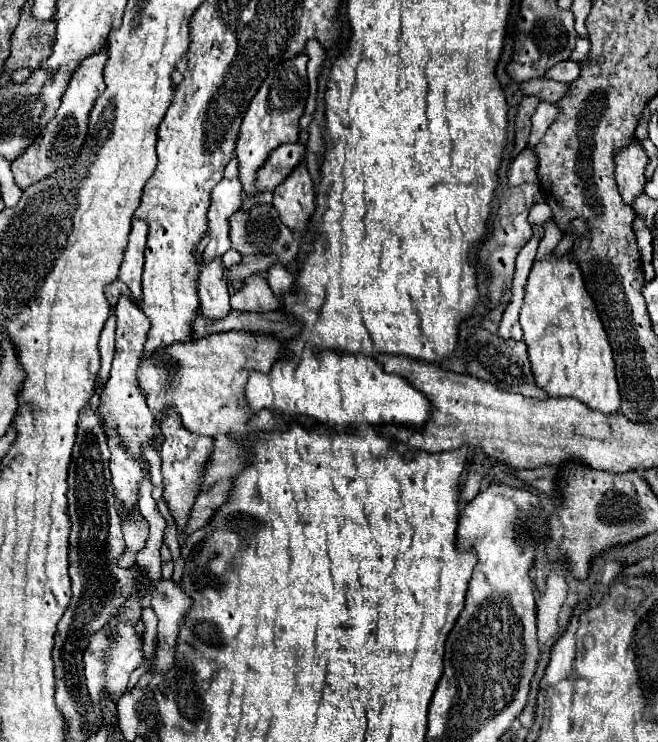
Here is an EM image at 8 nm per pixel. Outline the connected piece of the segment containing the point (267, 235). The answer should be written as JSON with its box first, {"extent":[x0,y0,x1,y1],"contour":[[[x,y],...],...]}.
{"extent":[230,204,300,266],"contour":[[[256,204],[250,210],[240,210],[240,212],[232,214],[230,240],[232,240],[232,248],[238,250],[242,256],[246,256],[246,254],[272,254],[276,258],[276,262],[280,262],[282,266],[292,264],[298,250],[300,250],[298,238],[294,236],[294,232],[286,224],[282,224],[282,220],[272,204]]]}

